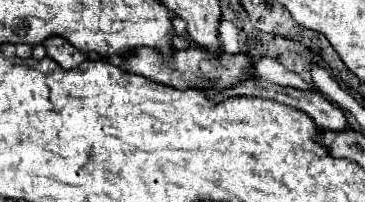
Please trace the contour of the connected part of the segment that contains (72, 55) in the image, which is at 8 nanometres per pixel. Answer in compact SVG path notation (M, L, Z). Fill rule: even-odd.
M49 37L43 41L43 45L47 49L47 55L51 59L55 59L63 69L73 69L87 59L85 53L81 53L79 49L69 45L69 41L65 41L63 37Z

